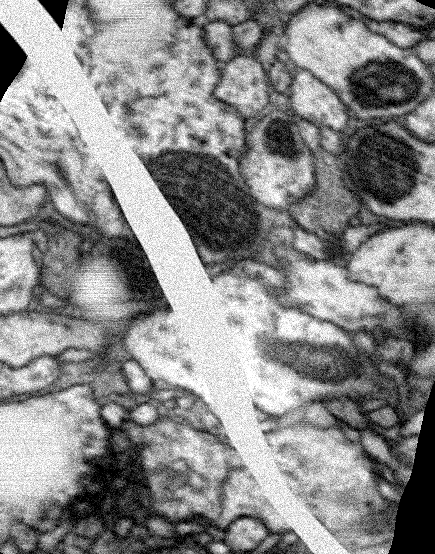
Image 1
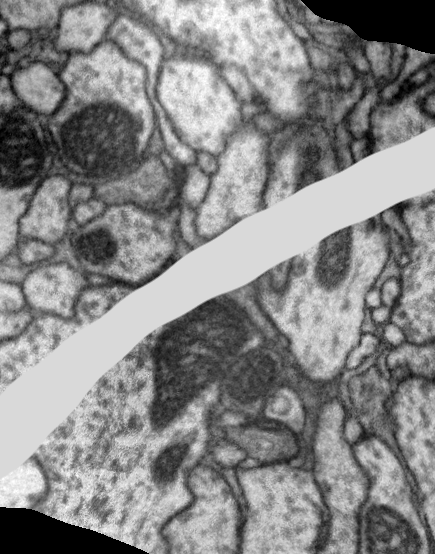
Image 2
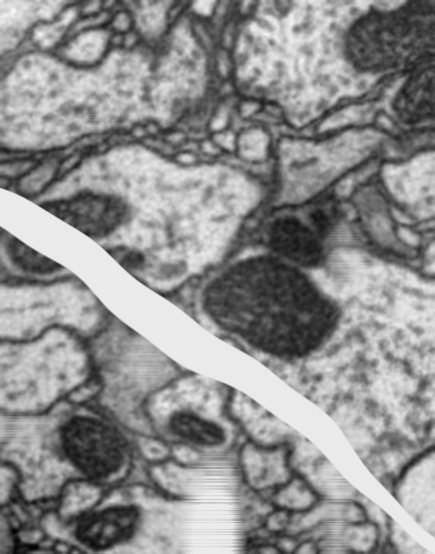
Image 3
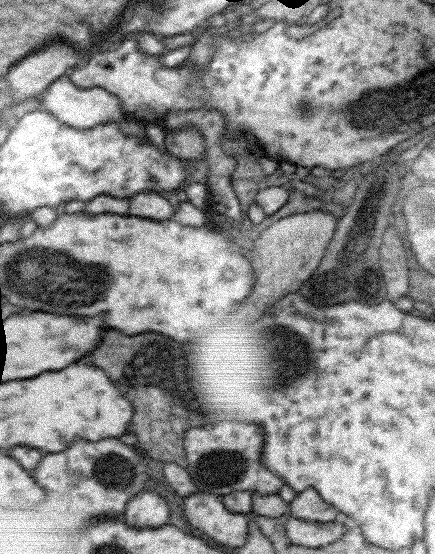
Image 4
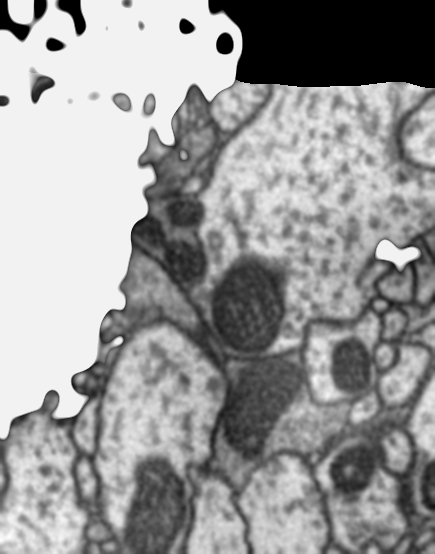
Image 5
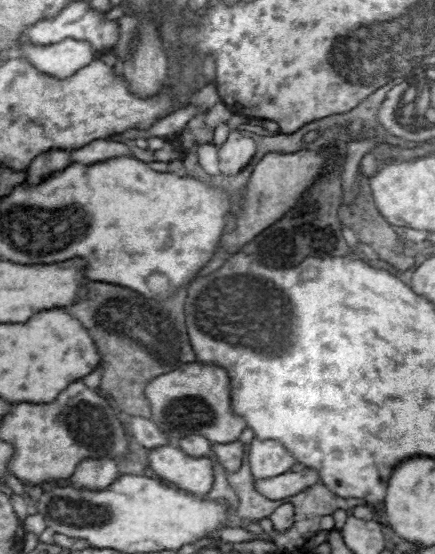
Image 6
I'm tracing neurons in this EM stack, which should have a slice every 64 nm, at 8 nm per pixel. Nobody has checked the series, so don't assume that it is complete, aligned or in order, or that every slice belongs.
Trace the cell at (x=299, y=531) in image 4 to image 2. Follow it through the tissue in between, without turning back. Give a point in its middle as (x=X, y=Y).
(x=6, y=325)

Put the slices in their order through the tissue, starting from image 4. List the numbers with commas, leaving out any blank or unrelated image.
4, 5, 6, 3, 1, 2

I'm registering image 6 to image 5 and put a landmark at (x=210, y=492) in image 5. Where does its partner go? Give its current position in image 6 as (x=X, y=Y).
(x=50, y=280)

